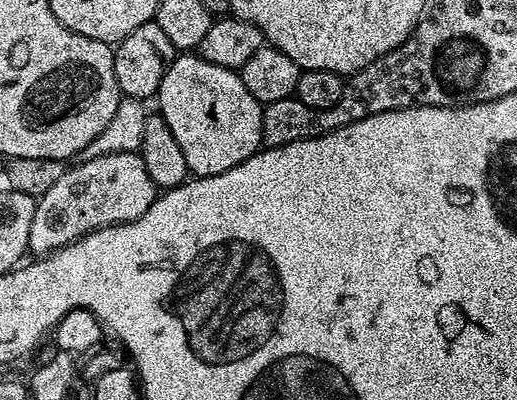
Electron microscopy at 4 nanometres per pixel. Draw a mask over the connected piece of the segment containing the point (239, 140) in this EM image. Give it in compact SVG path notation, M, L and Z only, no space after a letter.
M183 52L167 66L165 76L159 85L157 95L157 112L169 124L169 132L177 139L177 145L185 155L185 164L194 177L217 176L221 172L229 172L229 168L237 168L249 156L253 156L263 146L261 136L261 116L264 103L258 102L245 88L242 73L221 68L217 64L209 64L209 60L199 57L195 52Z

